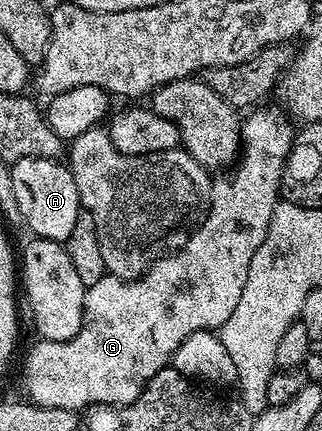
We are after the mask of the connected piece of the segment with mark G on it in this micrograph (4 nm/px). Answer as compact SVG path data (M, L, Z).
M257 107L243 117L240 126L242 151L238 157L240 168L233 167L217 175L220 176L217 180L215 177L210 188L208 221L173 256L161 255L138 279L120 280L105 274L98 282L87 285L84 326L77 336L66 342L35 341L36 345L24 360L24 388L31 403L76 410L133 404L148 387L150 378L154 378L158 370L169 367L172 355L178 346L182 346L182 342L186 342L186 338L190 338L190 334L219 330L223 326L238 305L251 258L266 238L271 215L281 199L284 163L288 161L288 151L292 149L294 139L294 128L291 128L293 125L289 117L279 107L264 107Z

